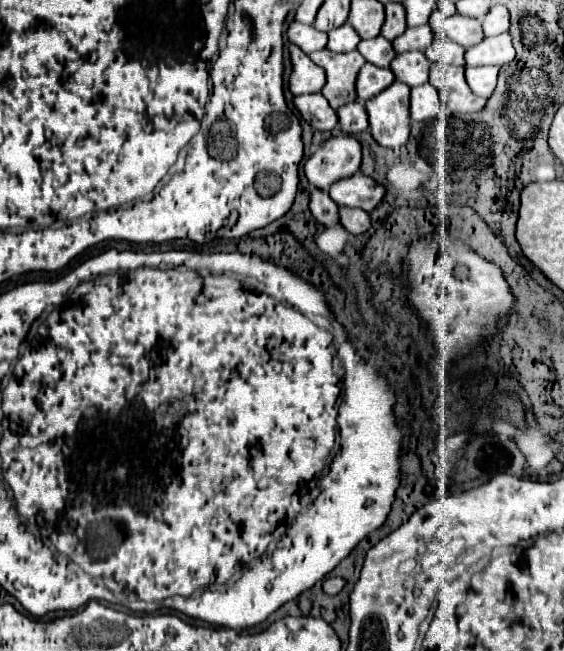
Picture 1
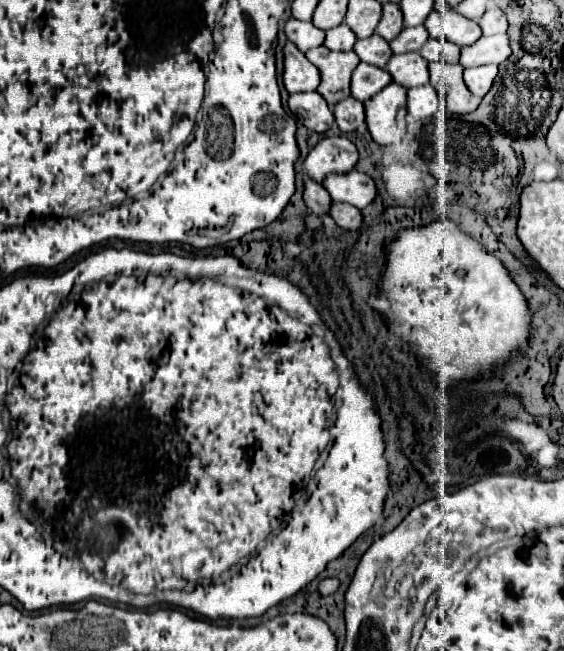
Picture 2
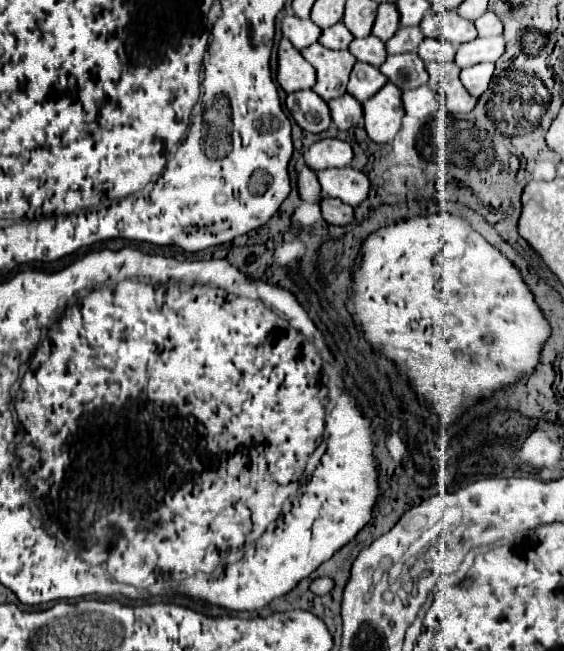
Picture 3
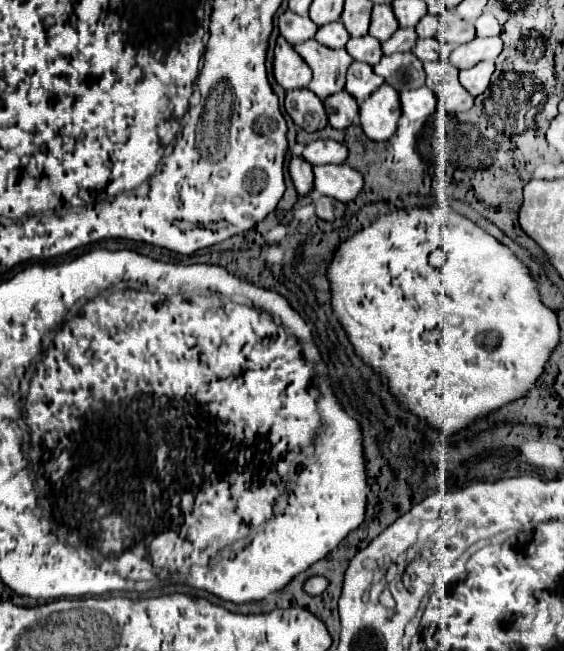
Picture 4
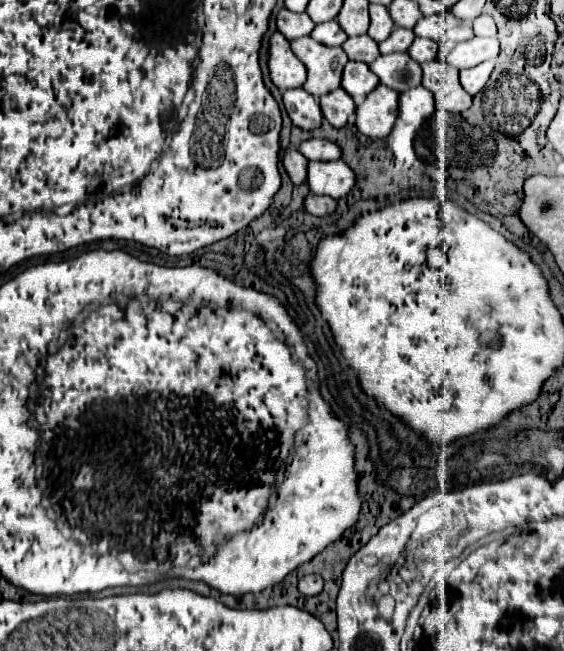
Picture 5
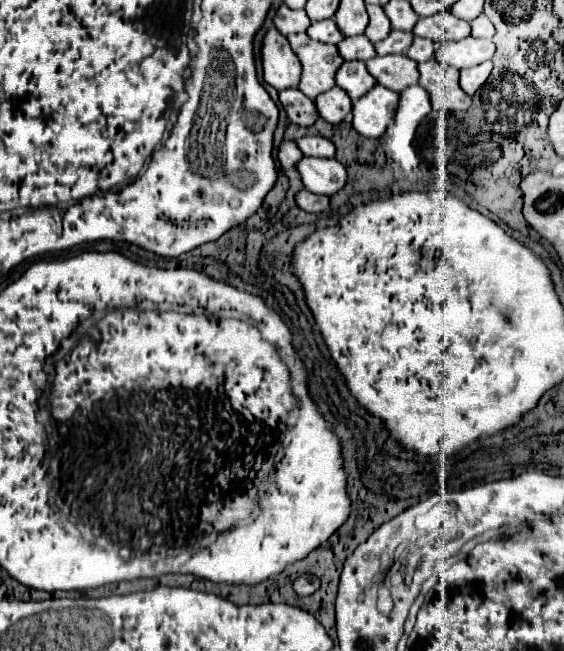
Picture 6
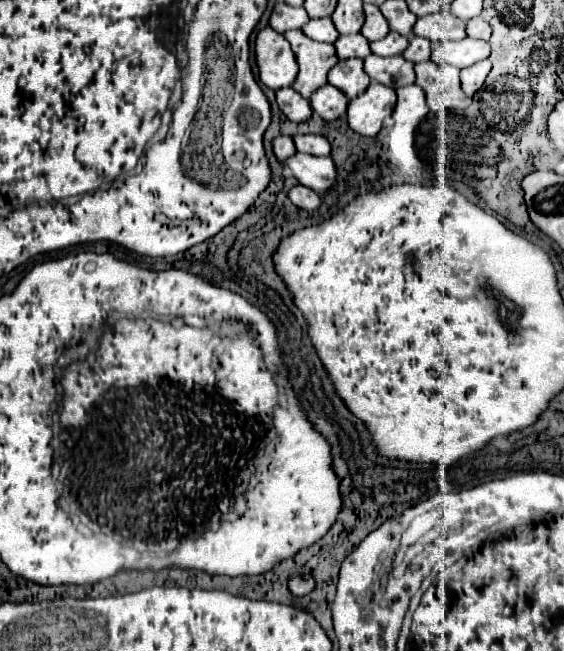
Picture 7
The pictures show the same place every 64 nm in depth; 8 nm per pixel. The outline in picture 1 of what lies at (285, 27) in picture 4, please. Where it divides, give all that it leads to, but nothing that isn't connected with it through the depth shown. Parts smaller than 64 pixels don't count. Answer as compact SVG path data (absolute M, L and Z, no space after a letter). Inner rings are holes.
M292 22L286 30L286 36L292 44L300 46L302 52L310 54L310 52L316 52L318 48L326 48L326 32L320 32L316 30L314 26L308 26L308 24L300 24L300 22Z

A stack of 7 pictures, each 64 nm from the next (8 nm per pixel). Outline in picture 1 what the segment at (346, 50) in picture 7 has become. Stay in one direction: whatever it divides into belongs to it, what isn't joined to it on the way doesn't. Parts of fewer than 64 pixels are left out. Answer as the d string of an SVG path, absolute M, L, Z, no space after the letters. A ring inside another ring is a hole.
M376 36L376 38L370 38L370 40L360 40L356 50L366 58L366 62L370 62L374 66L380 66L380 68L388 68L392 58L396 56L392 44L388 40L384 40L384 36Z

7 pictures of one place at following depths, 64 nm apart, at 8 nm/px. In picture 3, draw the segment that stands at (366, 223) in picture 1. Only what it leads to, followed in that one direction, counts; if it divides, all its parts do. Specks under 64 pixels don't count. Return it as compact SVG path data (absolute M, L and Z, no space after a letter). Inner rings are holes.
M322 198L320 200L320 212L322 212L322 218L328 224L338 224L338 226L346 226L354 218L352 206L344 204L344 202L336 200L336 198Z

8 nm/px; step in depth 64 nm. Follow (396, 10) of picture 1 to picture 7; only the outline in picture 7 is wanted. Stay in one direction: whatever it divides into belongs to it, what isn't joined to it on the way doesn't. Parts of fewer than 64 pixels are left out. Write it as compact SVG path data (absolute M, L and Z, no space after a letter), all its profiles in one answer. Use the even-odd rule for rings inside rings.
M364 4L364 14L366 14L366 20L364 20L364 26L360 28L360 34L362 34L368 42L380 40L380 38L384 38L384 36L390 32L388 22L384 20L382 12L378 10L378 6L374 6L374 4Z

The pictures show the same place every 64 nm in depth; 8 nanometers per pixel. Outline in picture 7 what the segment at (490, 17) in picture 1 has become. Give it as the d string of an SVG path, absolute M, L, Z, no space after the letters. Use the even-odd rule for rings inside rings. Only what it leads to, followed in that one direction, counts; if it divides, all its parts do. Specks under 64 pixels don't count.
M476 16L476 18L472 18L472 20L468 20L466 22L466 34L470 36L470 38L482 38L482 40L488 40L490 38L490 24L484 20L484 18L480 18L480 16Z

